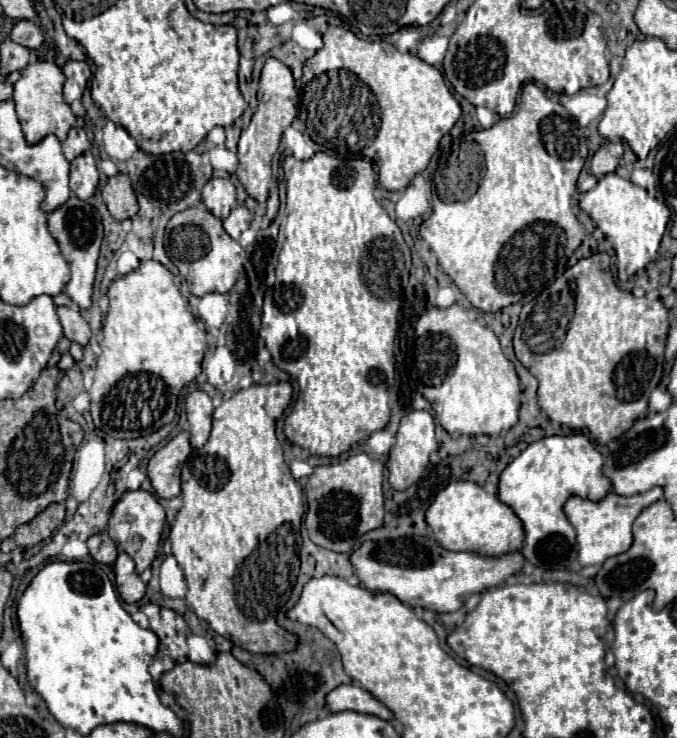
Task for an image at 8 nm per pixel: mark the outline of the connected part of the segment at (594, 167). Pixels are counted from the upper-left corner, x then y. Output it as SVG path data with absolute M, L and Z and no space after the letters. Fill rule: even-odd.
M608 141L594 153L592 163L590 163L590 171L596 177L612 173L618 167L620 157L622 157L622 143L620 141Z

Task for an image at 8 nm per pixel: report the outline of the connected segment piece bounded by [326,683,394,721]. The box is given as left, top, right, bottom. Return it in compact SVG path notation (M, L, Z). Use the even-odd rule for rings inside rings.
M350 683L350 685L340 685L336 689L332 689L326 695L326 709L330 713L338 713L338 711L358 711L358 713L368 713L368 715L376 715L380 719L388 719L392 721L392 713L378 701L374 699L368 691L364 691L360 685Z

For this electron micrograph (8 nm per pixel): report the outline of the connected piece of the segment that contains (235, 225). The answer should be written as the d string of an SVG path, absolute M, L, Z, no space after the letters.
M238 205L238 207L234 207L234 211L230 211L230 215L228 215L226 219L221 220L224 220L226 233L228 233L232 239L238 239L240 233L250 227L252 217L250 217L250 213L248 213L248 209L246 209L244 205Z

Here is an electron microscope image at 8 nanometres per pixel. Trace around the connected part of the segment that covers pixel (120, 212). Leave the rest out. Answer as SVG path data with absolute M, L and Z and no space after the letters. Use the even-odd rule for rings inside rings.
M118 173L108 179L108 183L102 187L102 199L110 215L118 221L126 217L134 217L138 213L138 201L132 191L130 177L124 173Z

